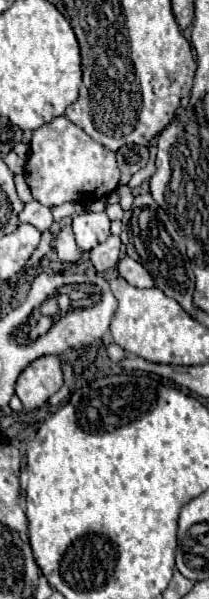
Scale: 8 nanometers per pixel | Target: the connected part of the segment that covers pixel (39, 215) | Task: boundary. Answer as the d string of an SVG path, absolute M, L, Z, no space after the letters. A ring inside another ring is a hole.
M31 201L25 205L23 213L19 215L21 223L29 223L33 227L37 227L39 231L47 231L53 225L53 215L51 209L45 205L39 205L37 201Z

